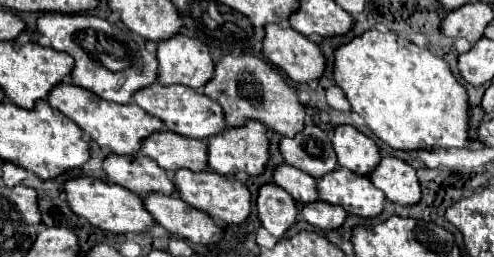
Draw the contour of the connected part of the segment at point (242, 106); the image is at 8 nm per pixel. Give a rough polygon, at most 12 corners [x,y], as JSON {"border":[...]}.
{"border":[[225,56],[201,92],[229,128],[305,128],[297,90],[261,58]]}

